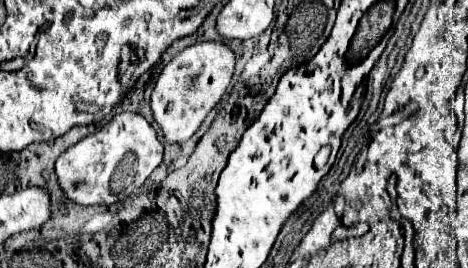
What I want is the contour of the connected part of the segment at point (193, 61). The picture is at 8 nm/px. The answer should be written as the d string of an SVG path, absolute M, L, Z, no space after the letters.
M213 41L195 43L183 49L175 59L171 59L163 67L151 95L151 109L167 143L183 143L197 133L207 113L219 103L225 89L229 87L233 67L235 67L233 51L227 45Z

